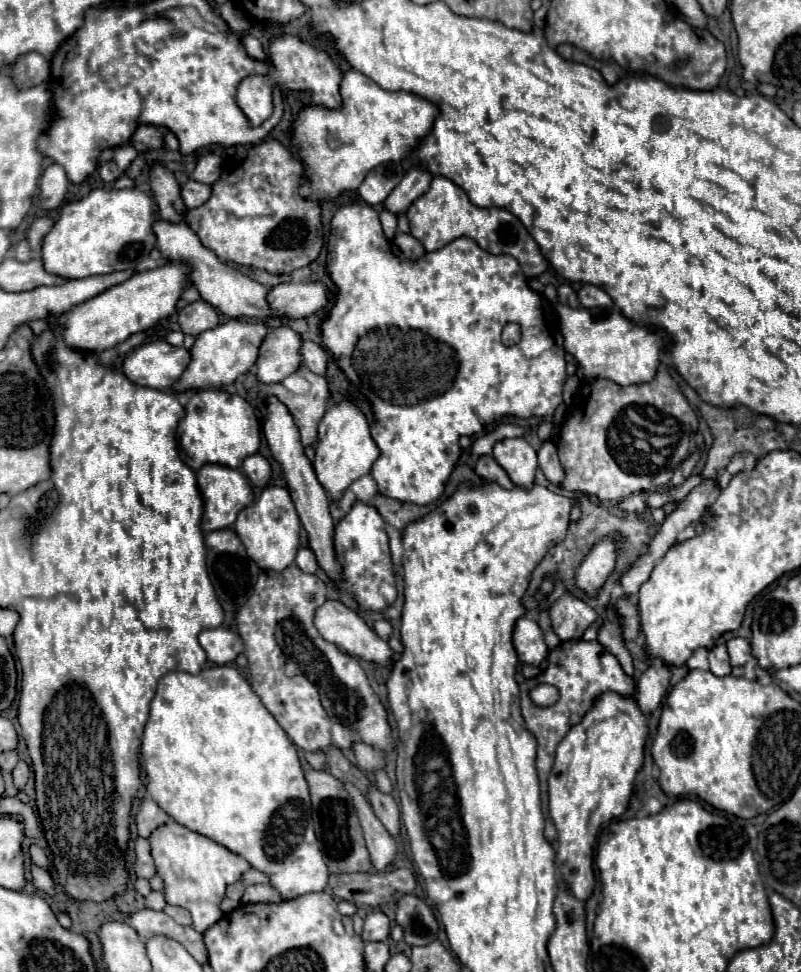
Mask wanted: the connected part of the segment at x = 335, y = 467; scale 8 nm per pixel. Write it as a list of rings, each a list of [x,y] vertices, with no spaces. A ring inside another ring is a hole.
[[[342,400],[336,406],[326,410],[324,418],[318,425],[314,470],[316,470],[318,482],[330,492],[330,496],[334,500],[336,500],[336,496],[342,496],[342,492],[354,480],[358,480],[360,476],[366,476],[372,470],[372,464],[378,456],[380,456],[380,450],[370,434],[370,424],[354,402]]]

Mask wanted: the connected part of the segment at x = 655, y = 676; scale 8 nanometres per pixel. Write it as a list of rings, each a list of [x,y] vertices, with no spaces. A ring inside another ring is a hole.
[[[666,664],[650,666],[638,680],[636,702],[644,714],[652,714],[660,704],[670,684],[670,670]]]

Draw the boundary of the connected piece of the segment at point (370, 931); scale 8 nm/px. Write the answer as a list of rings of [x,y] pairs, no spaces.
[[[370,912],[364,918],[362,938],[364,942],[386,942],[390,936],[390,920],[382,912]]]

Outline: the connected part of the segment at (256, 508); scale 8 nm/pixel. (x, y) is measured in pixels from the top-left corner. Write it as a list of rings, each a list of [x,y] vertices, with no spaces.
[[[280,486],[264,488],[260,500],[240,512],[234,524],[234,532],[244,544],[248,556],[260,566],[260,570],[282,572],[288,568],[296,558],[296,548],[300,546],[300,518],[288,490]]]

